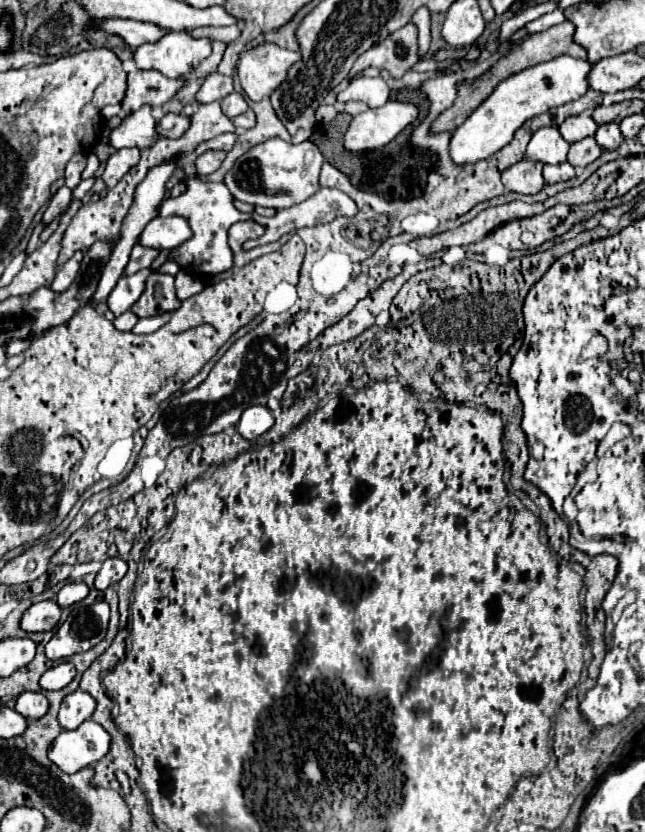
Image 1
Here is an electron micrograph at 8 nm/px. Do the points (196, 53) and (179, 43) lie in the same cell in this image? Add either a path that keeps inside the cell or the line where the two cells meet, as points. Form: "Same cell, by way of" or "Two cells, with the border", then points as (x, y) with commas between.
Same cell, by way of (188, 49)

